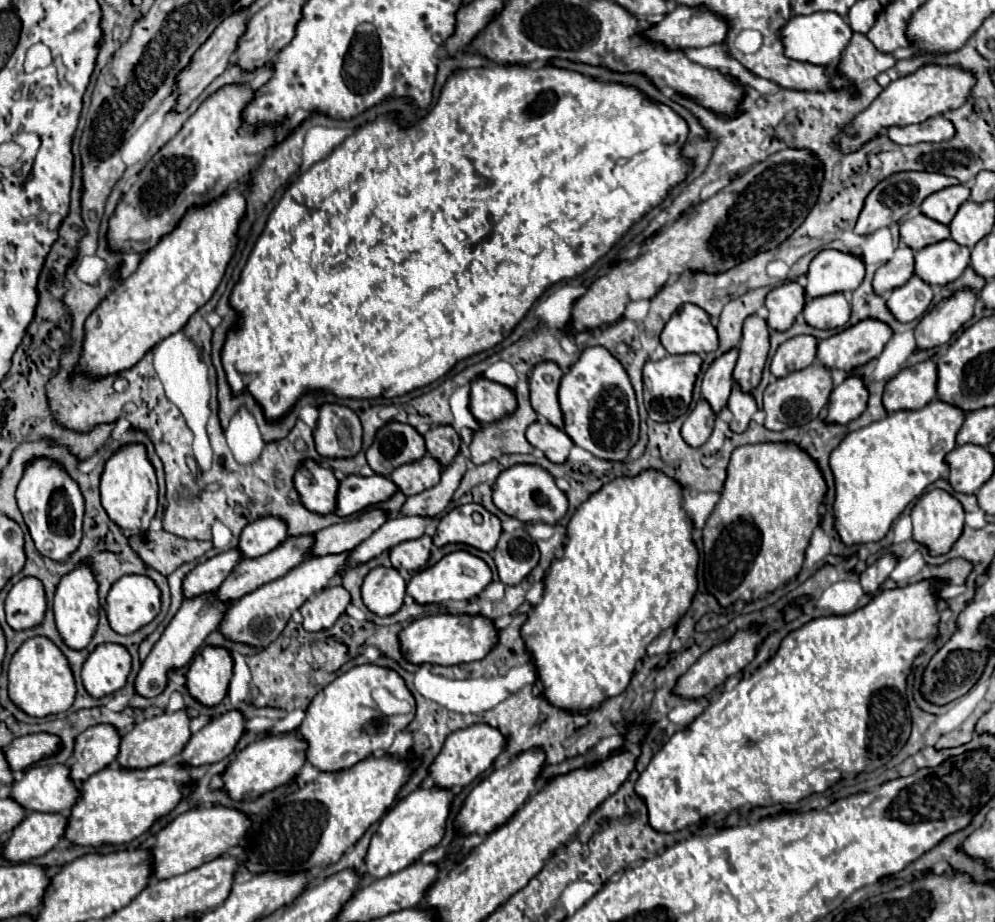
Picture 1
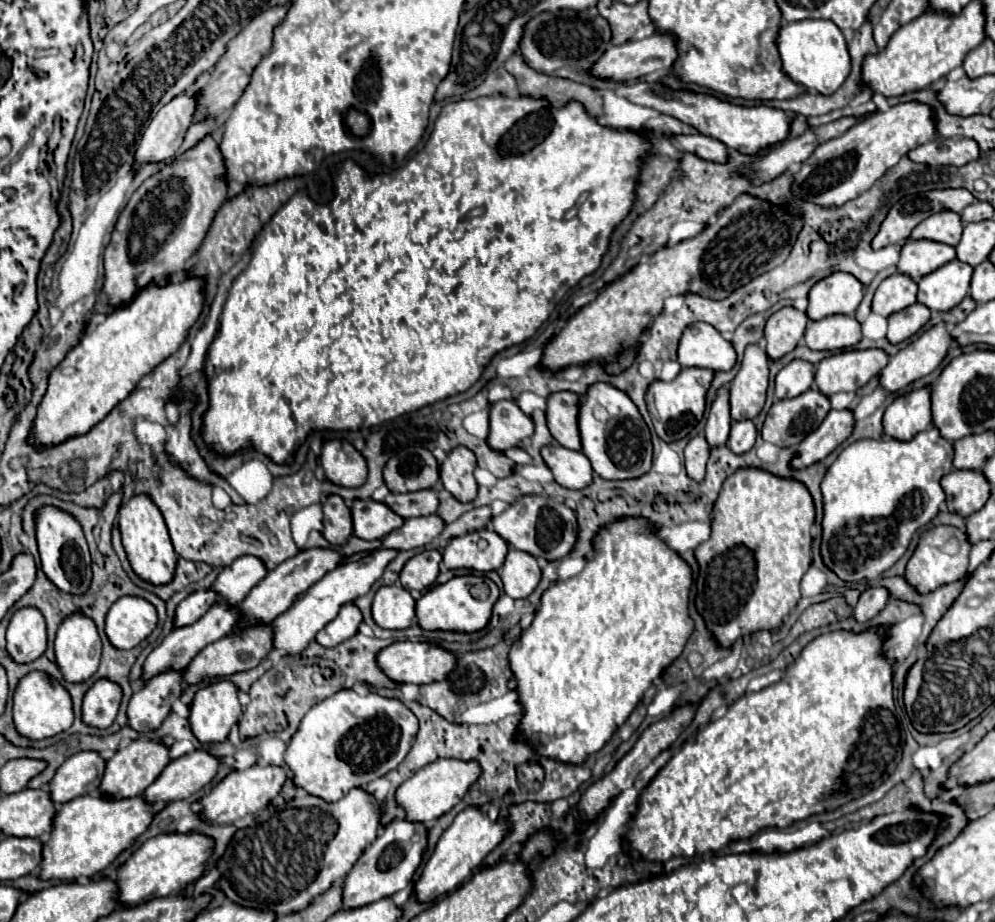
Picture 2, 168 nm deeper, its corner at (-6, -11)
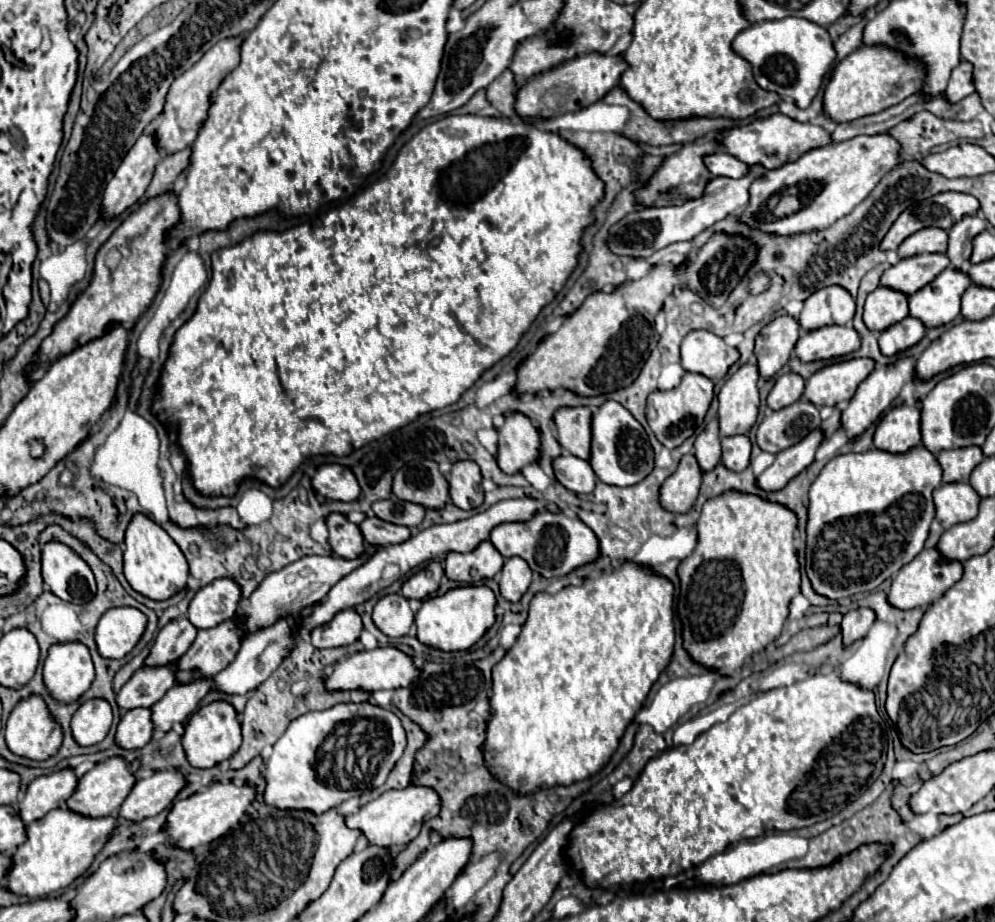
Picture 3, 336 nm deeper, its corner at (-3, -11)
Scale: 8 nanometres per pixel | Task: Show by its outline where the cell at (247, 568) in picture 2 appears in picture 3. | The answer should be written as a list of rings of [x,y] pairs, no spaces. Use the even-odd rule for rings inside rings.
[[[230,579],[212,581],[200,589],[188,607],[188,621],[196,629],[212,629],[234,617],[240,605],[240,589]]]

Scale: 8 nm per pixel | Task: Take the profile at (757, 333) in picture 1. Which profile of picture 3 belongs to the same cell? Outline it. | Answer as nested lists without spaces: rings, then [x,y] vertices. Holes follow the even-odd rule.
[[[742,365],[720,389],[718,401],[718,423],[720,423],[720,437],[734,437],[746,435],[758,417],[758,367]]]

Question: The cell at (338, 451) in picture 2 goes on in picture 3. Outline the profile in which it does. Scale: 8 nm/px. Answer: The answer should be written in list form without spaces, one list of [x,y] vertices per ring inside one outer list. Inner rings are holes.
[[[322,465],[312,477],[312,489],[334,501],[354,501],[360,495],[354,473],[342,465]]]

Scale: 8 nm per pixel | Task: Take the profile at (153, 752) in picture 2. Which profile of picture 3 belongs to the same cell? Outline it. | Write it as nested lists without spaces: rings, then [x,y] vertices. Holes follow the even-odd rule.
[[[110,757],[110,759],[94,765],[94,769],[90,769],[86,775],[82,775],[78,779],[78,785],[76,785],[74,793],[68,797],[66,805],[70,811],[86,815],[86,817],[108,817],[118,811],[118,807],[128,797],[134,783],[136,783],[136,779],[130,773],[130,765],[120,757]]]

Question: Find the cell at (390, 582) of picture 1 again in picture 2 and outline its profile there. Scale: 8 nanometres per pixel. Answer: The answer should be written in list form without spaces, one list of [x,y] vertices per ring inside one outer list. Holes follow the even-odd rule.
[[[383,585],[373,599],[373,619],[383,629],[407,629],[415,617],[415,599],[401,585]]]

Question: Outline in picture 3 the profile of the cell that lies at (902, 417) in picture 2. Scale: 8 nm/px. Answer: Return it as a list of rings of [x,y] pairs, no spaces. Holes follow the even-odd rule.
[[[898,405],[890,409],[874,433],[874,447],[892,455],[900,455],[918,447],[922,443],[920,437],[920,409]]]

